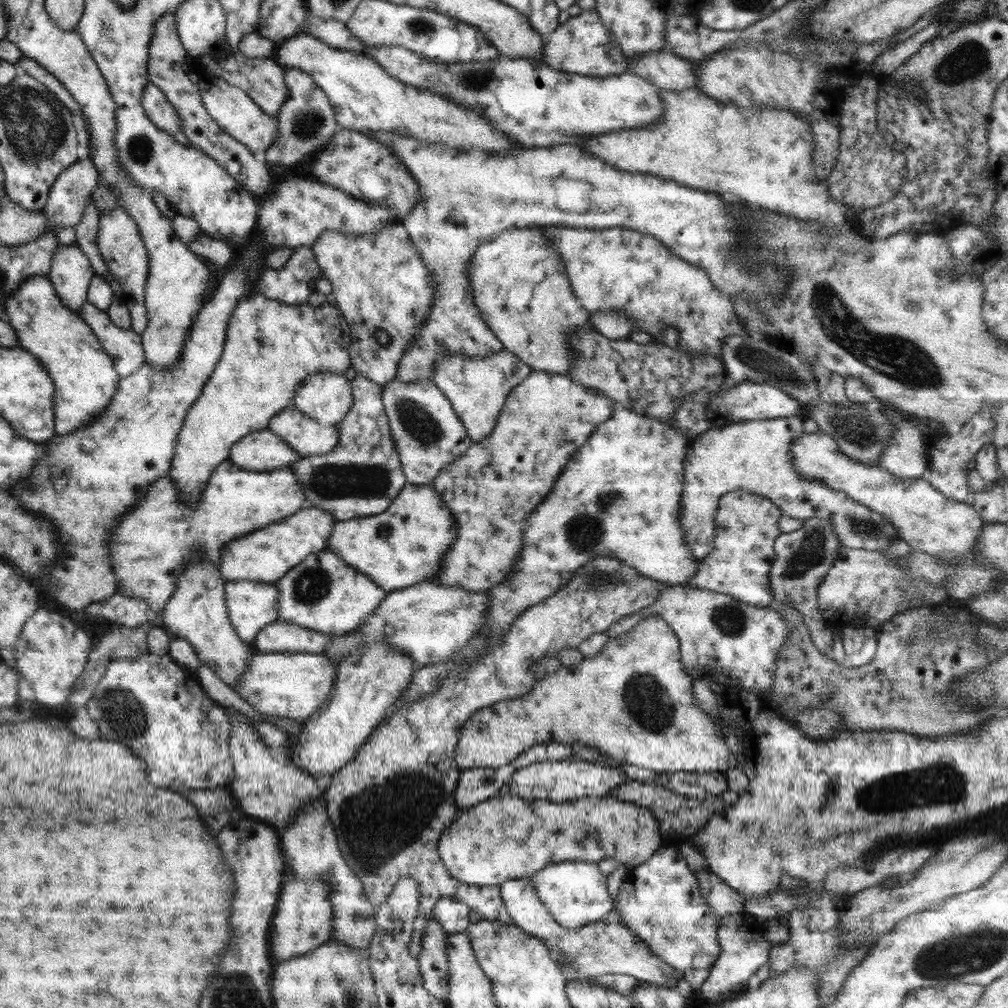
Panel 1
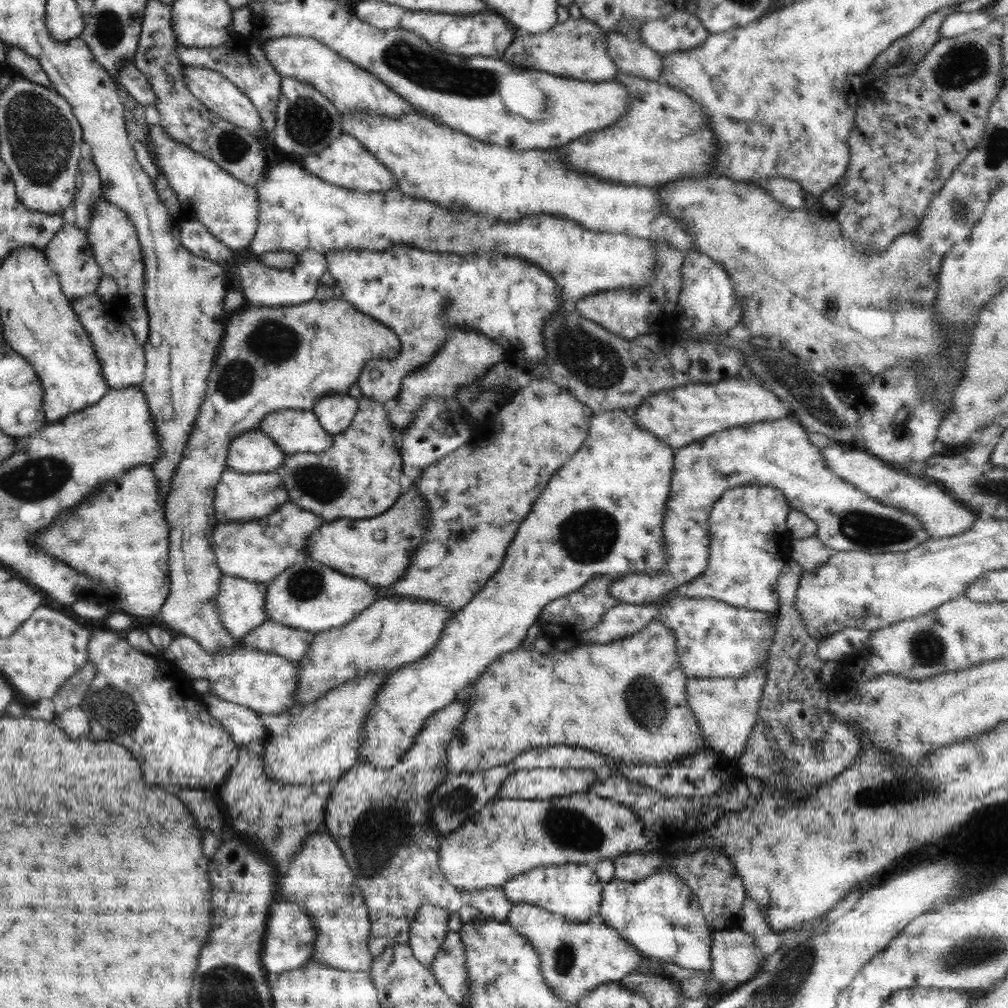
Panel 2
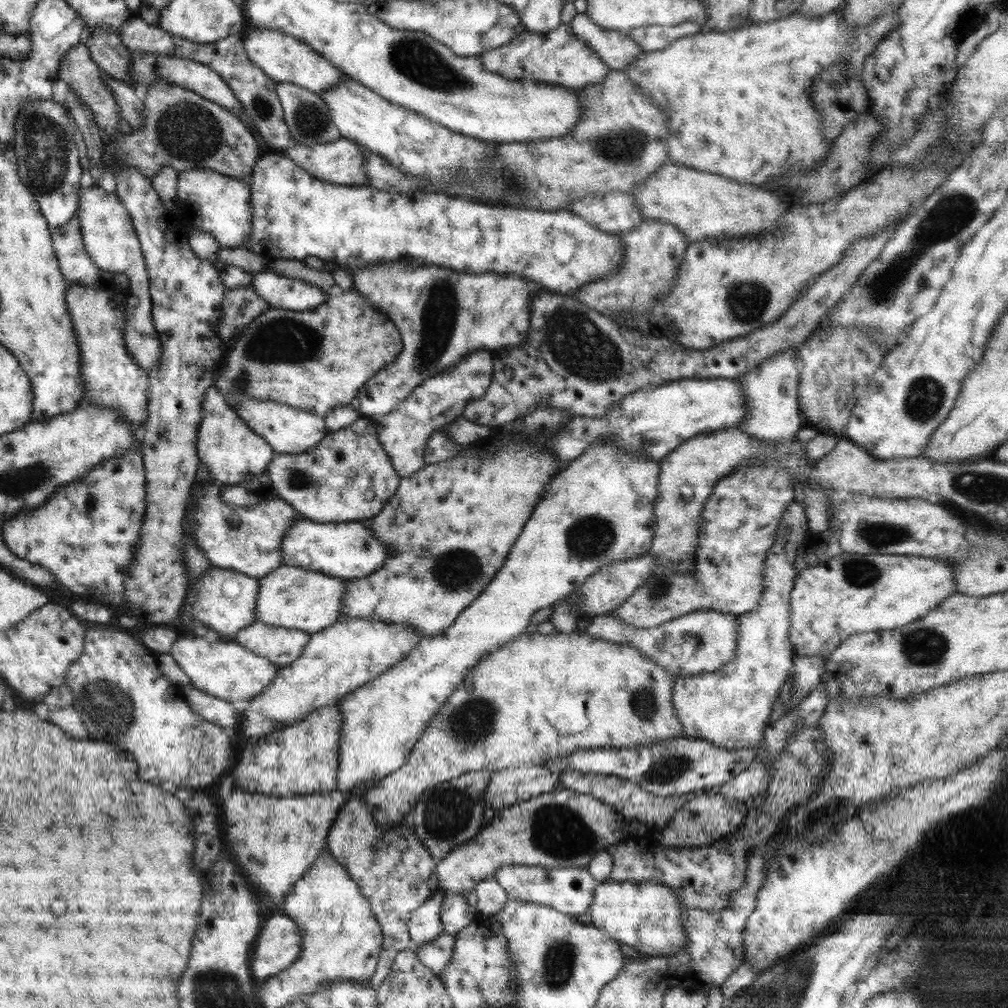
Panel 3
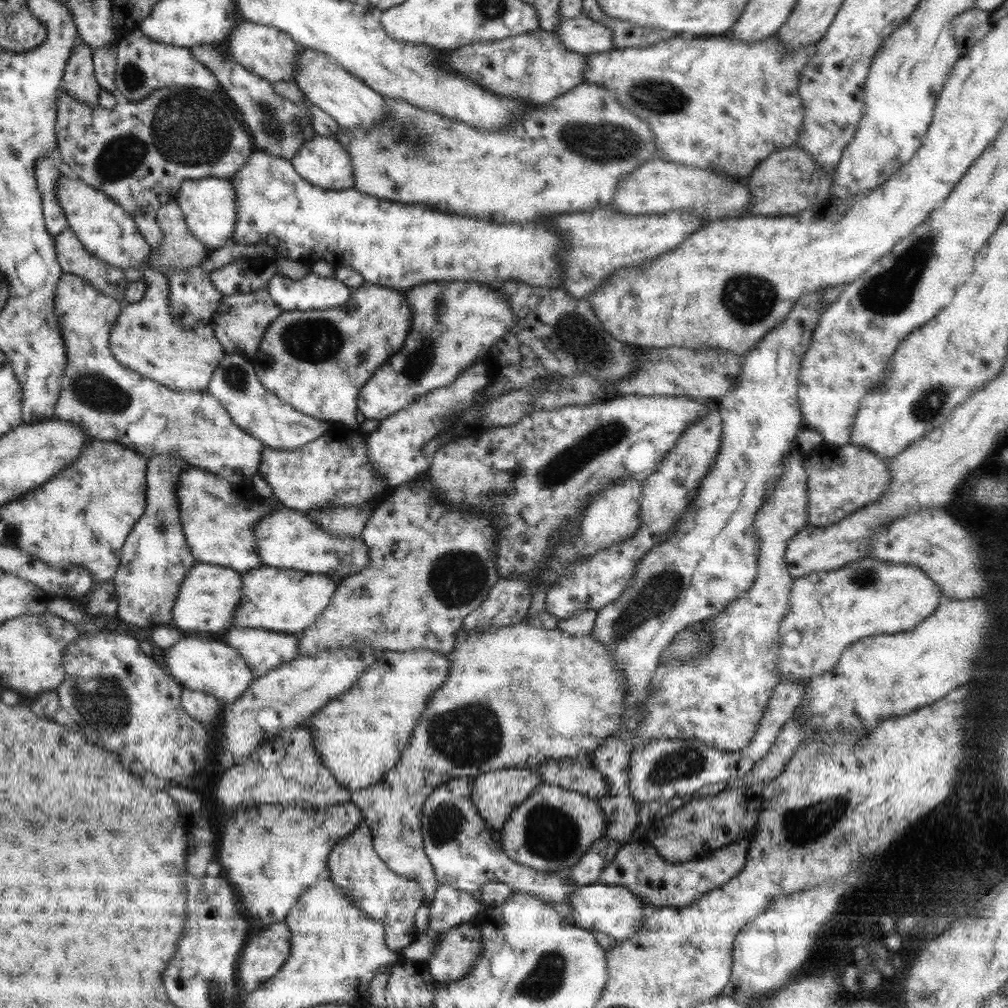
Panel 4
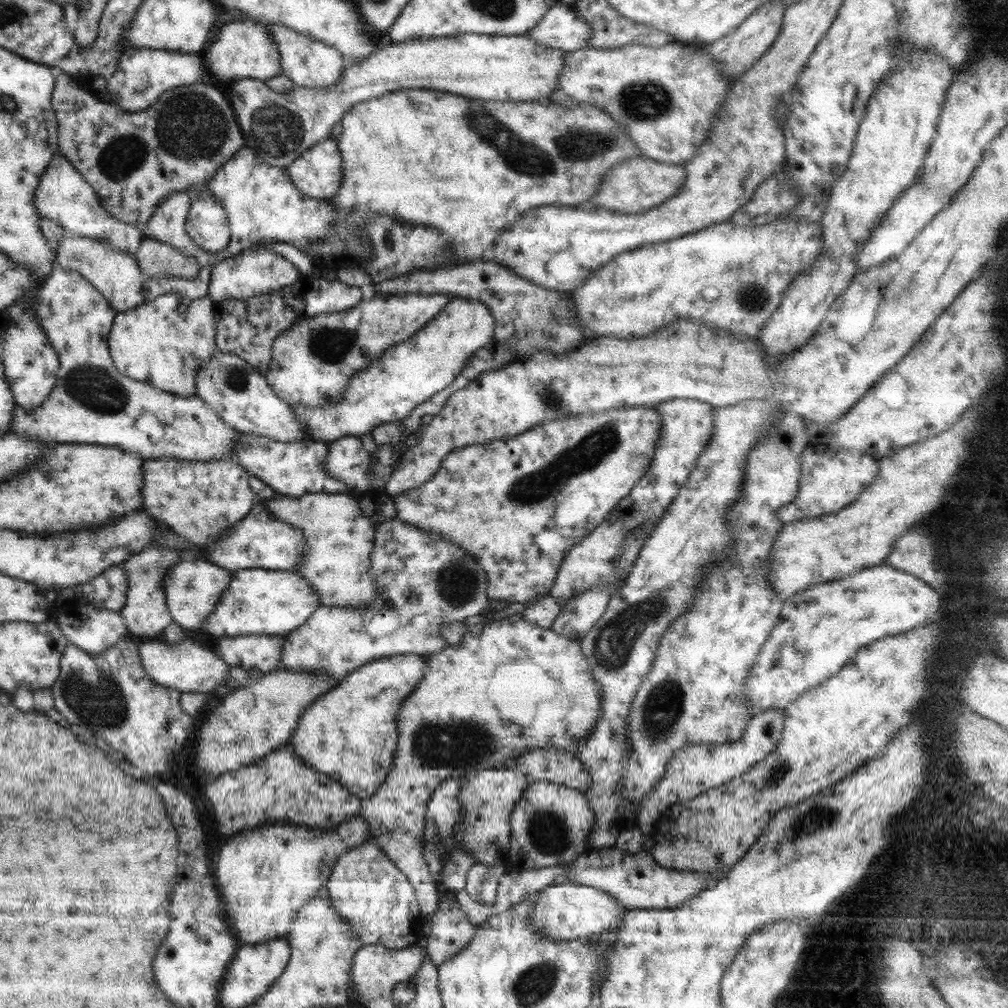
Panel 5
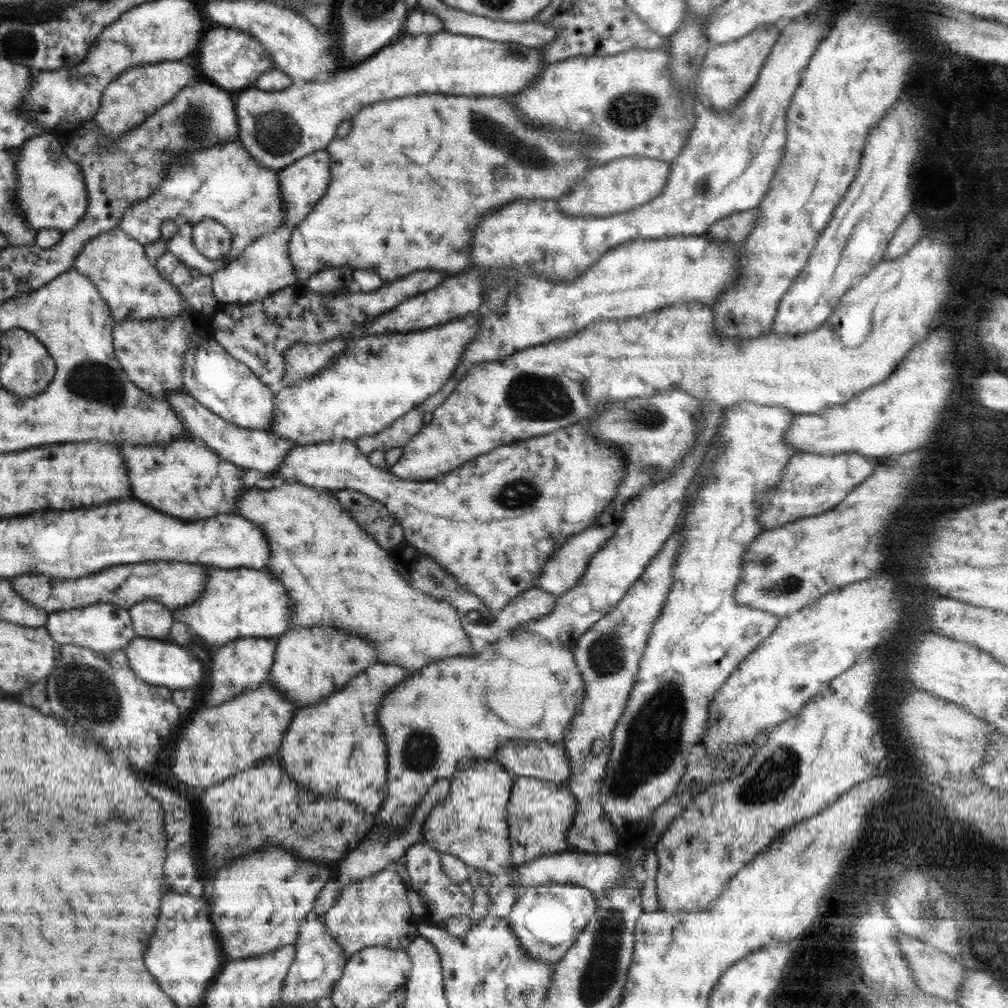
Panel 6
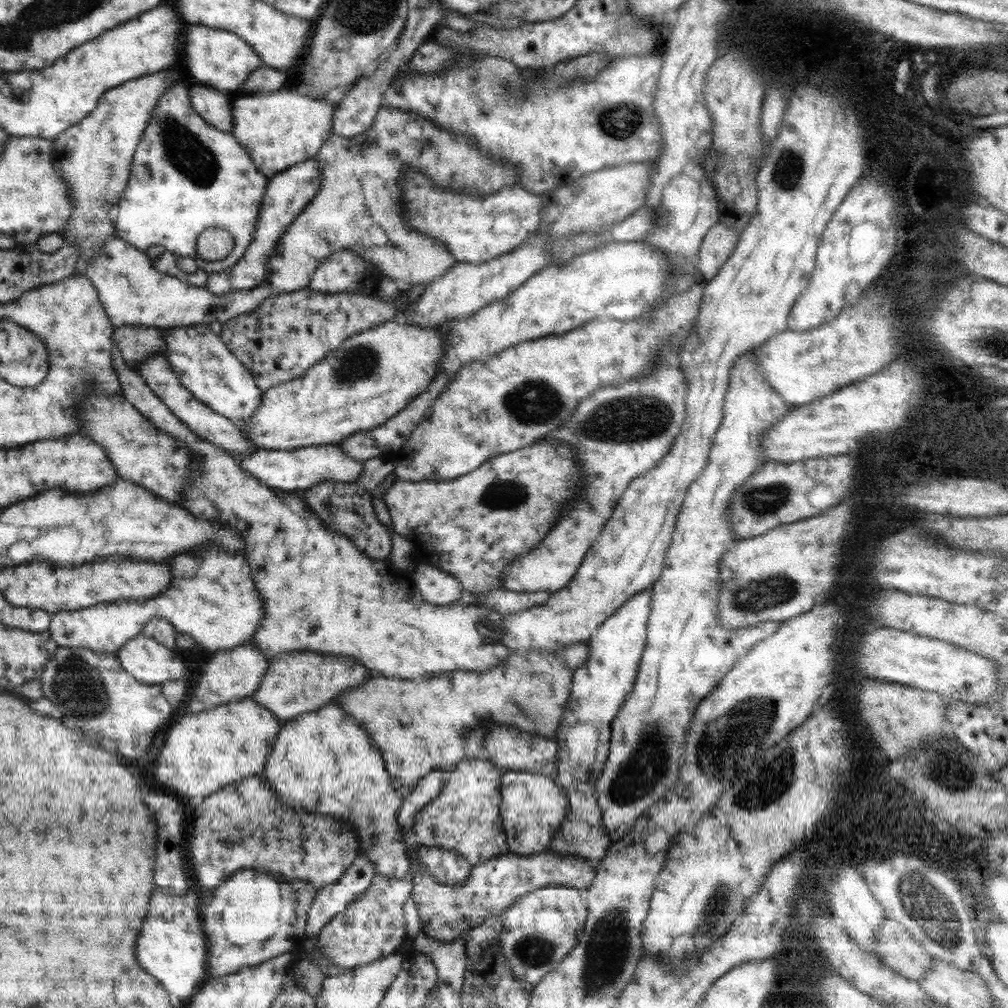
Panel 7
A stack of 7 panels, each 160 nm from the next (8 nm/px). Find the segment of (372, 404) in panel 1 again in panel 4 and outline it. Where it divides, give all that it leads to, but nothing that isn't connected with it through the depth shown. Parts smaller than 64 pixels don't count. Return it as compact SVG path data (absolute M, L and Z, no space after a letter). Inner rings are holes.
M332 425L330 430L295 450L265 446L262 447L257 472L269 484L273 497L280 504L304 516L329 504L374 506L385 497L387 486L383 478L372 471L364 437L365 434L357 428Z

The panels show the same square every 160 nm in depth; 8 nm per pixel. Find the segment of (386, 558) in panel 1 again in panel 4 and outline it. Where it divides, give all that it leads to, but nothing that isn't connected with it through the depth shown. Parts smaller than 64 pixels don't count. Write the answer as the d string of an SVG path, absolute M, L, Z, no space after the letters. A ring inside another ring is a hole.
M276 501L276 509L257 521L253 527L255 554L262 565L280 569L302 570L309 574L355 574L367 566L367 550L360 538L337 538L323 532L321 527L309 522L302 513L287 508Z

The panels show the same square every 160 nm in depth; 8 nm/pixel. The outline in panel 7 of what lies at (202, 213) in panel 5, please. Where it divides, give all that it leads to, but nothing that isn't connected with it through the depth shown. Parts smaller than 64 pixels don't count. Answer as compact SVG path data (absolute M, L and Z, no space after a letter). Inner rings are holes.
M205 228L196 238L196 254L206 261L217 261L225 258L234 242L232 236L223 229Z

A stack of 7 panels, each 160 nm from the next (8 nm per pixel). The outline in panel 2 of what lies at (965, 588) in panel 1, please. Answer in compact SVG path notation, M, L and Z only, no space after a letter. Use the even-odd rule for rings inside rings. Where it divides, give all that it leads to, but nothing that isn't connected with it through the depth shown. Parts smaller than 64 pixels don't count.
M835 442L831 446L818 449L818 451L824 458L824 465L827 467L827 470L830 470L842 481L853 485L857 490L864 492L869 496L869 498L880 502L883 506L892 506L897 510L904 510L907 514L912 514L912 516L914 516L917 521L923 525L925 533L927 533L931 539L959 535L965 532L965 530L968 530L976 519L976 516L971 514L969 508L966 508L966 506L961 504L961 502L955 500L952 496L949 496L949 494L947 494L947 492L945 492L941 487L938 487L935 482L912 477L911 475L906 475L901 471L893 470L891 466L888 466L872 454L869 454L867 451L862 450L859 447L849 447L849 449L846 449L844 444Z

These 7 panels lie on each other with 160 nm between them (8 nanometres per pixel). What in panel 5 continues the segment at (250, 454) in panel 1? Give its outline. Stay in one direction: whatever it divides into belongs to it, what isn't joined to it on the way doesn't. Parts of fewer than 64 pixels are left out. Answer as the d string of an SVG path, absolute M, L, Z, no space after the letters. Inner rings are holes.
M54 261L30 304L30 311L57 353L58 371L54 386L39 406L33 410L23 410L17 404L14 406L9 432L46 444L81 443L117 447L142 459L167 457L207 462L231 458L238 432L229 428L197 395L166 393L149 383L134 381L115 368L108 353L107 339L117 314L79 273L65 270Z

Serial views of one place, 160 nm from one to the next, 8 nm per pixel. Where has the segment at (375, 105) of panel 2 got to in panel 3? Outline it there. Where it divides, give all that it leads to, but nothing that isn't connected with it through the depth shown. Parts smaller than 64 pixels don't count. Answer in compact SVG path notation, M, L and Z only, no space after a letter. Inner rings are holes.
M248 27L243 31L241 44L247 59L275 84L290 83L320 95L333 84L337 85L344 76L299 39L278 30Z

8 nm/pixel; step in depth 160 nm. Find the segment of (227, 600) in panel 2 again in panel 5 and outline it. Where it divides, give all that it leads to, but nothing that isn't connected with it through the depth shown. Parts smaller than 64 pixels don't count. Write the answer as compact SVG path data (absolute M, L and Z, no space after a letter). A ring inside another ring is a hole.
M191 557L181 558L175 565L170 566L162 578L161 588L172 622L183 629L203 628L206 618L227 587L230 573L219 566Z

